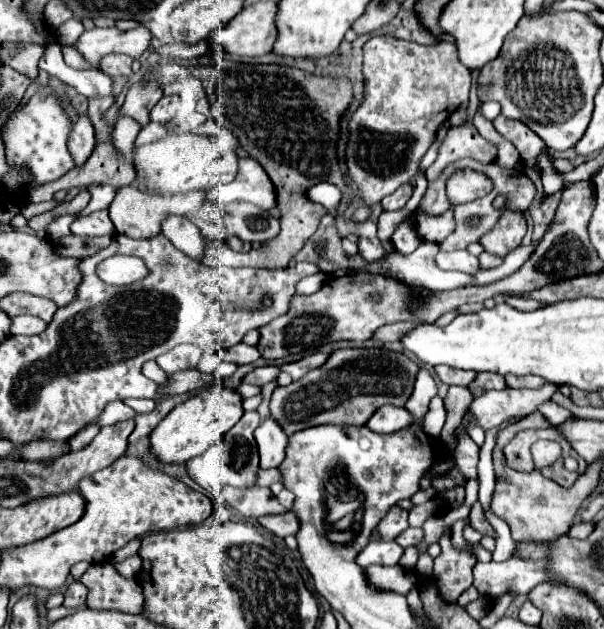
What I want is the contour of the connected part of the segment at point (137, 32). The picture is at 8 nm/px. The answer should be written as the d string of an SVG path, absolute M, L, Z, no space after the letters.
M138 25L136 29L132 29L132 31L120 31L120 29L116 29L116 27L94 27L92 31L84 31L82 35L80 35L80 39L78 39L78 43L76 43L76 49L92 63L92 65L98 65L100 63L100 57L102 55L108 55L108 53L126 53L133 57L134 59L138 59L148 47L150 47L150 39L152 39L152 35L150 35L150 31L144 27L144 25Z

